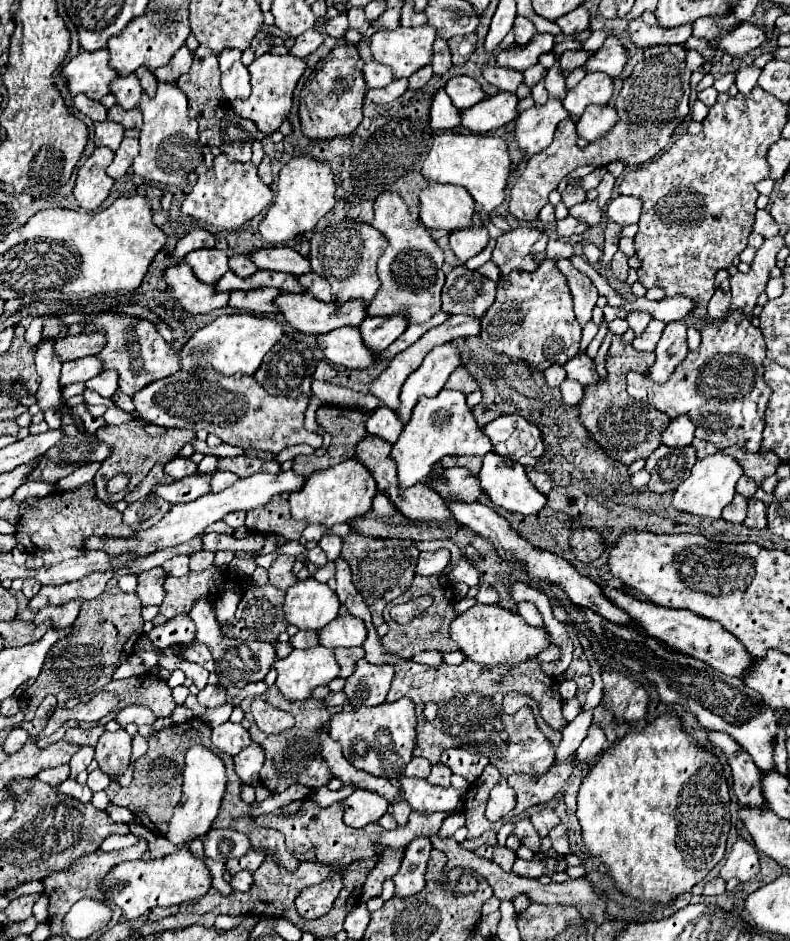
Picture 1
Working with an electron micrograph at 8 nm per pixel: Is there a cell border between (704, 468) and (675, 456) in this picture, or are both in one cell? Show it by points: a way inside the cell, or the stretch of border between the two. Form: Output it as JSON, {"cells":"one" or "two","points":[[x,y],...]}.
{"cells":"two","points":[[674,492],[677,490],[677,487],[691,474],[693,465],[695,465],[695,463],[698,461]]}

